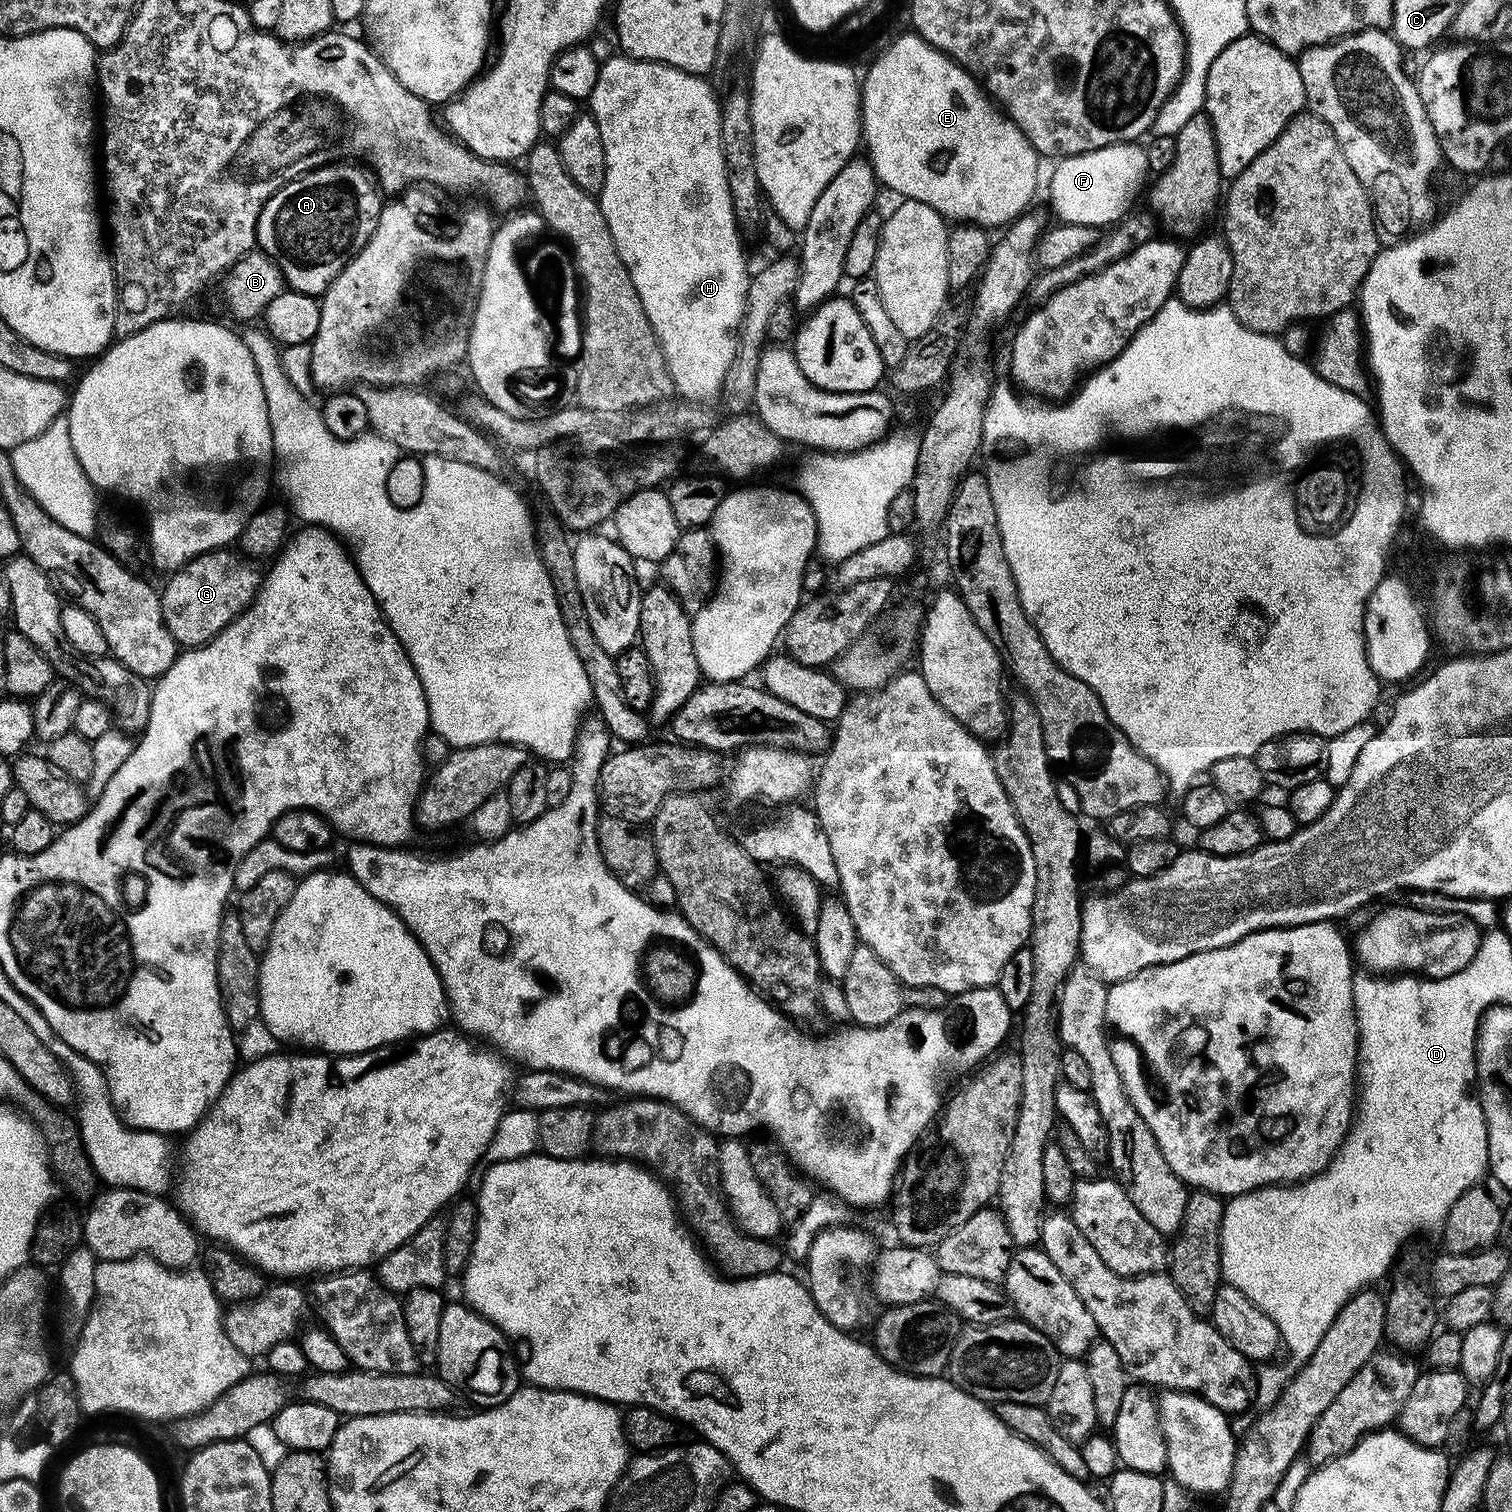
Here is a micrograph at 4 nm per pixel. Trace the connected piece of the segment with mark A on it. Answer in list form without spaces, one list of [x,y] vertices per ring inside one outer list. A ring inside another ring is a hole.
[[[327,164],[314,168],[310,172],[305,172],[304,175],[297,176],[296,179],[280,187],[262,206],[262,210],[258,214],[258,226],[256,227],[256,248],[279,263],[280,273],[284,275],[285,285],[293,292],[301,292],[307,296],[317,298],[323,296],[324,291],[338,278],[340,271],[348,265],[348,261],[359,252],[362,246],[366,246],[366,242],[372,237],[374,230],[378,226],[378,218],[382,207],[382,199],[380,200],[380,196],[382,197],[381,189],[367,171],[364,173],[356,164]]]

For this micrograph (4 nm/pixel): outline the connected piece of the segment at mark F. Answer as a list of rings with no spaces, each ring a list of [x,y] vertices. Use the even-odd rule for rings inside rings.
[[[1128,141],[1080,155],[1061,157],[1050,180],[1050,204],[1061,223],[1108,228],[1119,223],[1130,211],[1134,198],[1143,191],[1144,178],[1149,175],[1147,149],[1138,142]]]

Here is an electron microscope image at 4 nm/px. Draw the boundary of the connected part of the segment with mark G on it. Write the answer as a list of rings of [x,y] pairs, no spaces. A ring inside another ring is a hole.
[[[217,550],[186,561],[165,579],[164,588],[159,589],[162,618],[181,649],[208,644],[250,607],[262,583],[262,572],[255,567],[259,568],[239,551]]]

